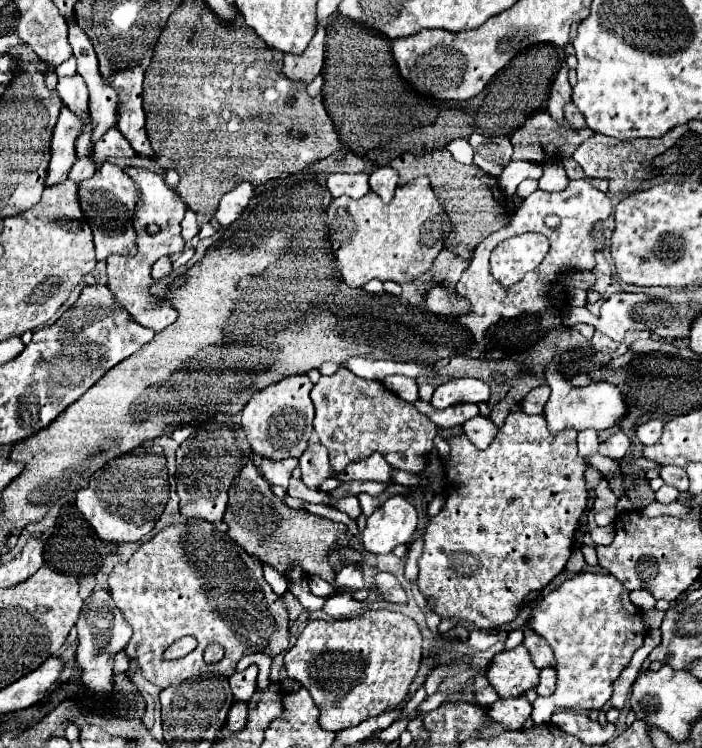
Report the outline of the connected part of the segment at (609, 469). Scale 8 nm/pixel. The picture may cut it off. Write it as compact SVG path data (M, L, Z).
M593 454L589 460L587 460L593 468L597 468L605 478L615 478L619 474L619 462L611 460L611 458L605 458L601 454Z

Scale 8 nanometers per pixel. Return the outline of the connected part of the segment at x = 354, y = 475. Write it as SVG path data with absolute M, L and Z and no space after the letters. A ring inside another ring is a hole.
M371 454L371 458L365 458L365 462L351 462L337 474L337 480L347 482L347 480L379 480L379 482L389 482L391 466L381 458L381 454Z

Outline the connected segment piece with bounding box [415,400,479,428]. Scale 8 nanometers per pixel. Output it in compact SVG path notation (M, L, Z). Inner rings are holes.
M417 400L415 402L415 408L421 410L423 414L427 414L433 420L433 424L437 424L439 428L451 428L451 426L463 424L469 418L473 418L473 416L479 414L477 404L455 404L455 406L449 406L445 410L439 410L431 402Z

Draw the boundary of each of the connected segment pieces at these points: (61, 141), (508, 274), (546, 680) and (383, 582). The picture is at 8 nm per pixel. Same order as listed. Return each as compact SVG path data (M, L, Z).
M63 106L59 122L53 130L47 186L61 182L77 160L77 154L73 154L73 142L77 142L77 134L81 134L81 122L77 122L77 116L71 110L65 110Z
M521 234L501 242L491 252L491 274L503 286L513 286L527 272L537 270L549 252L549 240L543 234Z
M545 666L541 668L541 674L539 674L539 686L535 688L539 696L551 696L555 692L555 670L551 666Z
M379 572L375 576L375 586L379 592L381 600L389 600L389 602L407 602L407 594L403 592L401 584L397 582L397 578L389 572Z

